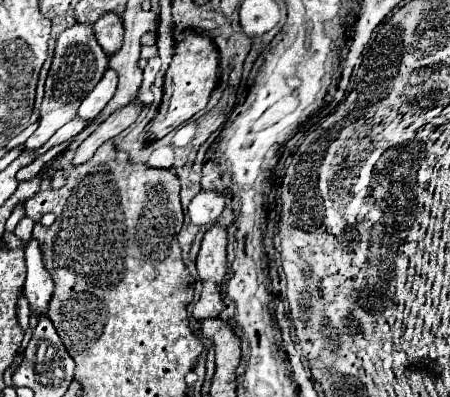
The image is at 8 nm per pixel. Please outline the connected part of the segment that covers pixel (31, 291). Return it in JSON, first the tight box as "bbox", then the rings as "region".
{"bbox":[23,237,53,315],"region":[[[33,237],[25,243],[25,267],[27,267],[27,277],[25,277],[23,293],[29,299],[31,311],[39,315],[47,315],[47,303],[53,293],[53,279],[43,267],[41,249],[37,239]]]}

